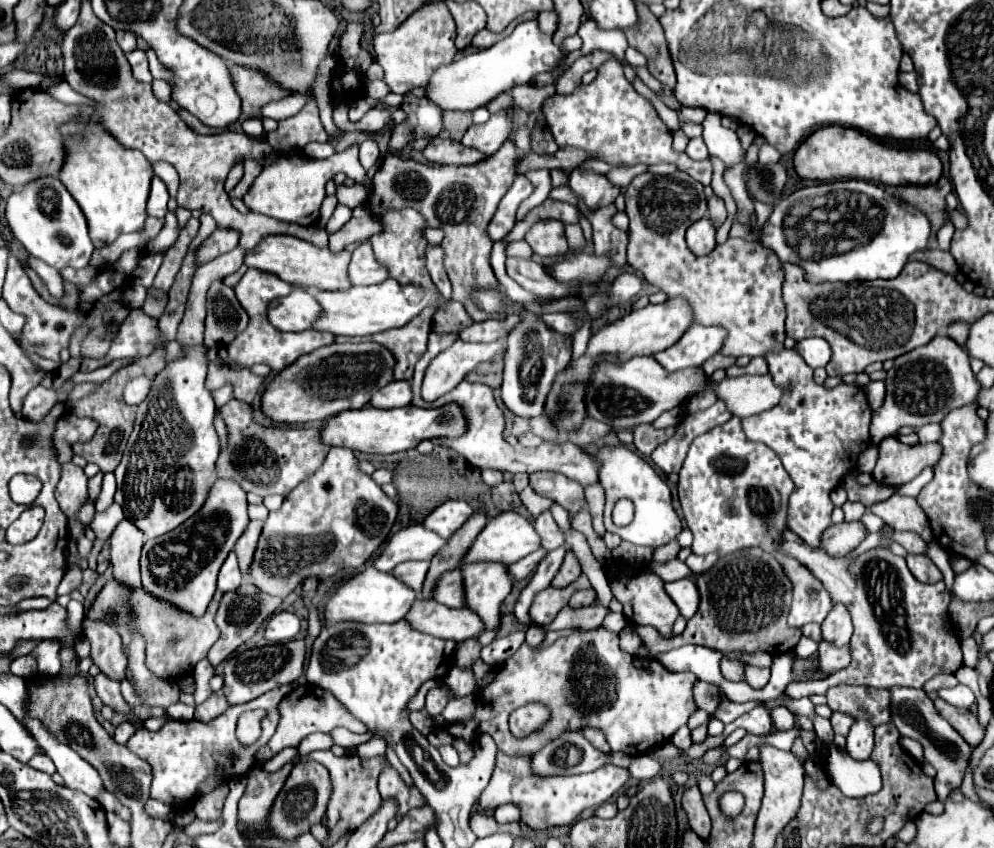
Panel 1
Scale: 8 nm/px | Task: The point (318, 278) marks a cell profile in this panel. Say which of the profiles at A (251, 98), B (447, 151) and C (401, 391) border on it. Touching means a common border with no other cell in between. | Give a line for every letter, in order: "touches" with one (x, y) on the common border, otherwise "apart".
A: apart
B: apart
C: apart

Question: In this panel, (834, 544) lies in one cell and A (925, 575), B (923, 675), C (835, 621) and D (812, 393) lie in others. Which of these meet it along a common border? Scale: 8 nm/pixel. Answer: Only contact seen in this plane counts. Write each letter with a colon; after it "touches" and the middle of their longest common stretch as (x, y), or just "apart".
A: apart
B: touches (831, 555)
C: apart
D: touches (823, 533)

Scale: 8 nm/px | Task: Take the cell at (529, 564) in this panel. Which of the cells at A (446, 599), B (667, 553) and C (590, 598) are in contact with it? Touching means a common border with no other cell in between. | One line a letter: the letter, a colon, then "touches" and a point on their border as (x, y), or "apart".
A: apart
B: apart
C: apart

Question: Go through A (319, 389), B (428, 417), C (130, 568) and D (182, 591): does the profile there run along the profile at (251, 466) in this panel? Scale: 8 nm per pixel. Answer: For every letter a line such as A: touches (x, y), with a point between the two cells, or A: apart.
A: touches (296, 425)
B: touches (320, 438)
C: apart
D: touches (233, 481)

